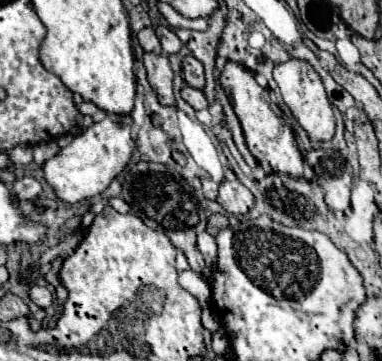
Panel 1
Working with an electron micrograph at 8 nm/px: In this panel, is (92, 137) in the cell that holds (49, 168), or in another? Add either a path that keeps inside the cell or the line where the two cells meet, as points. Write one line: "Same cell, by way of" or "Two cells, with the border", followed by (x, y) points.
Same cell, by way of (77, 163)

